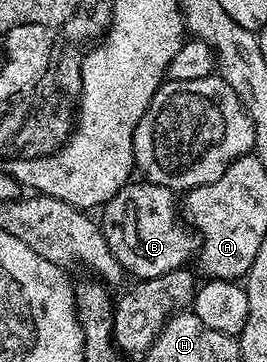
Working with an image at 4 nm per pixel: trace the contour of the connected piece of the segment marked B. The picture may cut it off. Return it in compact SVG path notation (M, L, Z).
M127 183L118 189L101 206L100 228L104 235L104 243L112 251L112 255L120 263L123 274L134 276L138 281L156 279L165 273L179 270L196 249L195 238L191 232L176 222L174 214L175 197L165 185Z

